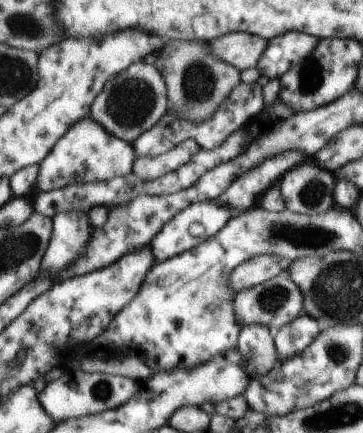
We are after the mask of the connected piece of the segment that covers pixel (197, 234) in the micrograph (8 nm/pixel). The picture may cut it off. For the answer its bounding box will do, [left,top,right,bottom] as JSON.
[150,201,236,263]

